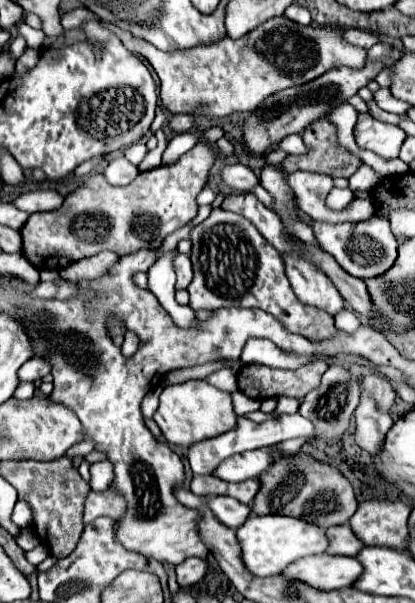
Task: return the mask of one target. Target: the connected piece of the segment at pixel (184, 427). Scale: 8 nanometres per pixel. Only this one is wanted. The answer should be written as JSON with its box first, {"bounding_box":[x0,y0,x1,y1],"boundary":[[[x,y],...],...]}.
{"bounding_box":[154,380,238,446],"boundary":[[[188,380],[182,384],[166,386],[160,394],[160,406],[154,414],[154,422],[160,426],[168,444],[192,446],[196,442],[216,438],[238,426],[238,416],[232,406],[232,396],[218,390],[206,380]]]}

